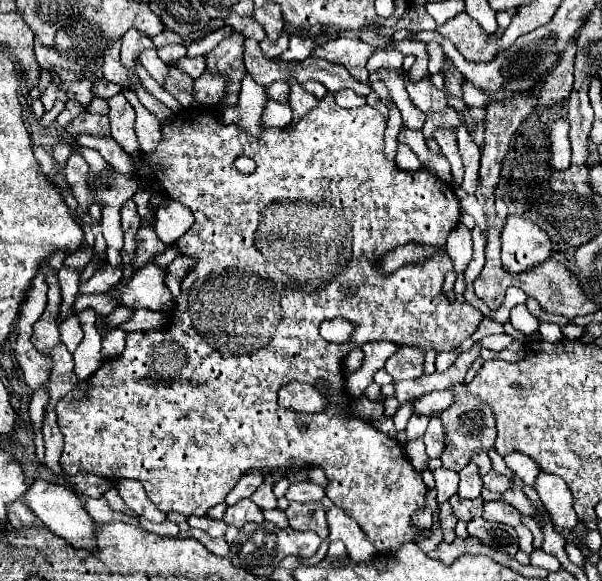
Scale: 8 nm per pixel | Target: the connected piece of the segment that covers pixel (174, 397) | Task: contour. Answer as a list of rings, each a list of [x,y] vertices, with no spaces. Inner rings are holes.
[[[327,93],[323,99],[319,99],[317,107],[311,109],[305,117],[301,117],[299,123],[295,123],[293,127],[287,127],[287,129],[265,127],[265,131],[259,137],[247,133],[239,125],[225,125],[219,119],[217,109],[201,107],[201,105],[191,107],[191,109],[181,109],[179,113],[175,113],[171,117],[171,121],[167,125],[161,127],[161,135],[163,135],[161,143],[157,145],[155,151],[143,153],[143,161],[151,167],[151,171],[161,171],[157,183],[159,183],[161,191],[165,193],[165,197],[175,199],[193,211],[195,225],[177,241],[177,247],[179,247],[181,255],[195,257],[195,265],[191,267],[191,271],[187,275],[187,285],[183,285],[185,289],[181,287],[181,295],[175,297],[175,307],[171,309],[171,321],[165,327],[161,327],[159,331],[127,333],[125,351],[121,355],[105,359],[101,363],[101,367],[85,381],[85,395],[81,395],[79,389],[73,389],[67,393],[67,397],[63,397],[57,403],[57,407],[55,407],[57,423],[59,423],[59,429],[65,437],[61,467],[67,475],[87,471],[87,473],[95,473],[95,475],[111,479],[111,481],[135,479],[135,481],[143,483],[147,497],[155,503],[157,509],[161,509],[165,513],[169,513],[169,511],[183,513],[187,517],[189,515],[205,517],[207,509],[211,509],[217,503],[223,503],[227,493],[249,471],[269,471],[269,469],[283,469],[285,471],[285,469],[305,469],[311,465],[317,465],[325,471],[325,475],[329,479],[325,495],[335,503],[335,507],[343,509],[349,517],[359,521],[361,529],[367,533],[367,539],[377,547],[377,551],[381,551],[381,553],[395,551],[395,549],[399,549],[399,545],[413,541],[417,531],[411,525],[411,513],[425,507],[427,487],[421,481],[421,473],[407,459],[399,441],[379,433],[373,423],[363,421],[363,419],[361,419],[361,427],[345,427],[345,417],[343,417],[345,409],[343,407],[349,405],[349,395],[345,393],[343,359],[357,345],[361,347],[369,341],[381,341],[381,339],[393,341],[395,345],[413,345],[413,347],[417,345],[421,349],[453,351],[455,347],[459,347],[465,339],[469,339],[475,333],[477,325],[483,319],[483,313],[471,305],[449,303],[447,297],[443,295],[443,277],[447,271],[453,269],[451,259],[443,247],[445,247],[445,241],[447,241],[451,229],[459,223],[459,217],[461,217],[459,199],[457,199],[455,191],[447,183],[443,189],[443,181],[437,179],[425,167],[421,167],[417,171],[403,171],[393,161],[389,161],[383,153],[383,131],[385,131],[385,117],[377,109],[373,109],[369,105],[363,105],[357,109],[343,109],[335,103],[331,93]],[[241,153],[255,159],[255,163],[257,163],[255,173],[243,175],[235,169],[233,161]],[[267,213],[271,213],[271,217],[283,217],[283,229],[287,229],[287,233],[299,233],[299,237],[303,237],[303,241],[307,241],[307,249],[299,249],[299,253],[295,253],[295,257],[291,257],[291,265],[271,265],[271,261],[267,261],[267,257],[263,257],[263,253],[259,253],[259,245],[255,245],[255,233],[259,233],[259,225],[263,225],[263,221],[267,221]],[[407,243],[433,245],[433,247],[437,247],[437,251],[431,257],[427,257],[423,263],[407,263],[407,265],[399,267],[397,273],[393,273],[389,277],[381,275],[375,269],[373,257],[381,257],[383,253],[395,249],[397,245],[407,245]],[[335,317],[349,319],[357,327],[353,333],[353,339],[349,343],[343,343],[343,345],[329,343],[319,335],[319,325],[325,319],[335,319]],[[155,357],[175,357],[175,377],[155,377]],[[321,377],[325,381],[321,393],[329,401],[329,411],[297,413],[297,411],[279,407],[277,391],[281,387],[285,387],[293,381],[307,383],[307,385],[315,387],[317,379],[321,379]],[[301,421],[307,423],[307,431],[301,431],[301,427],[299,427]]]

